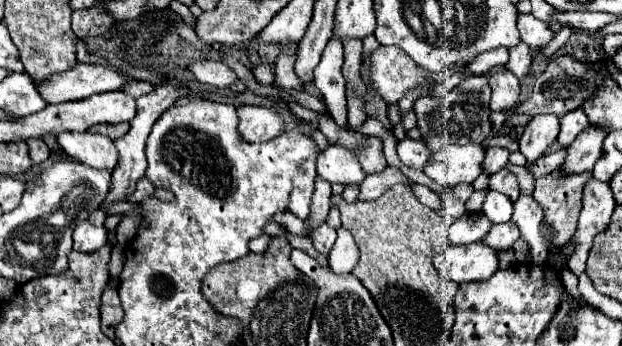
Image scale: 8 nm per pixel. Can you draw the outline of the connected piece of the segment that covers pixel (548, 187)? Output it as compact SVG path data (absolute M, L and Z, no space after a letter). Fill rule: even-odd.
M561 168L537 178L533 198L543 208L545 222L555 232L555 244L567 244L571 240L571 232L575 232L575 220L581 212L583 188L591 178L591 170L581 172L579 176L563 176Z

